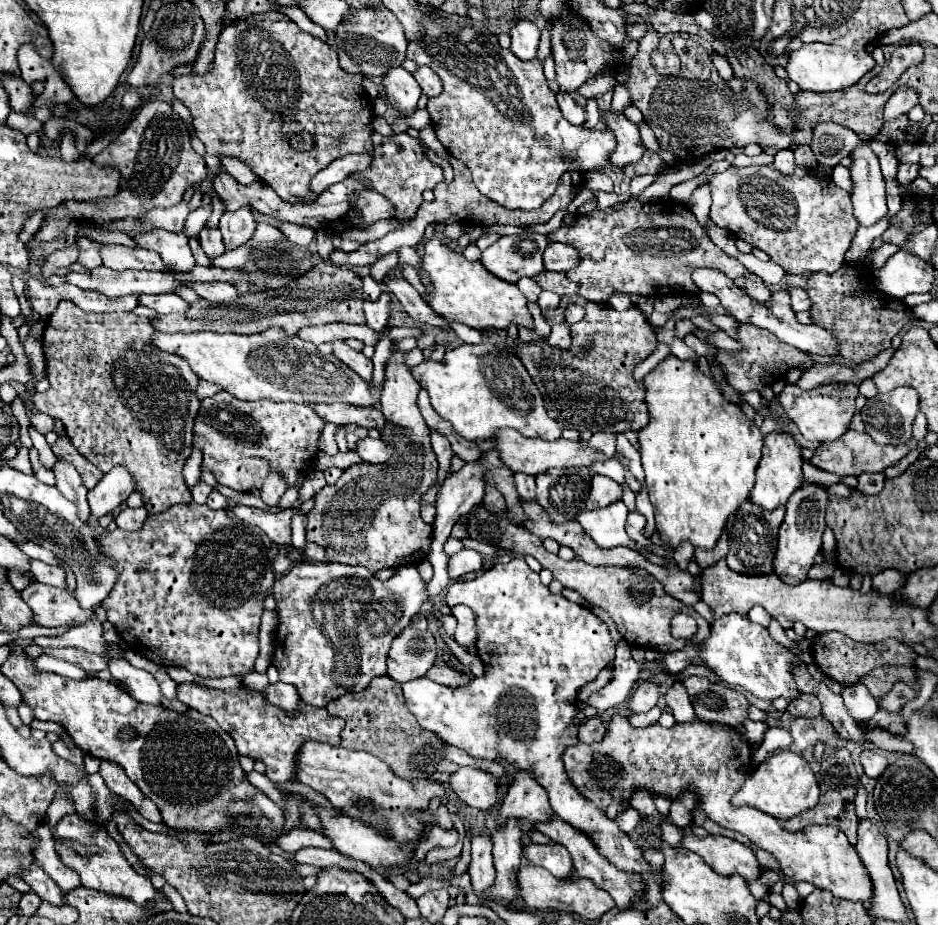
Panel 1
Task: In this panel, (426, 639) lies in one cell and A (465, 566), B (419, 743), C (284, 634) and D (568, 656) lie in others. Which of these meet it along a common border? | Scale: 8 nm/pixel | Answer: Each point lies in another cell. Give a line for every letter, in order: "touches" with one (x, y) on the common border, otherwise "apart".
A: apart
B: touches (392, 679)
C: touches (389, 649)
D: touches (413, 679)

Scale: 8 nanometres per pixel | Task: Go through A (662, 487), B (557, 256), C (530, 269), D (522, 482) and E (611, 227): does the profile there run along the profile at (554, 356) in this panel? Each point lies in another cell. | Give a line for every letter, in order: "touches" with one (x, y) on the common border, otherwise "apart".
A: touches (646, 407)
B: apart
C: apart
D: apart
E: touches (585, 299)

